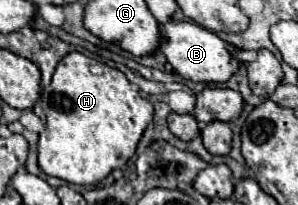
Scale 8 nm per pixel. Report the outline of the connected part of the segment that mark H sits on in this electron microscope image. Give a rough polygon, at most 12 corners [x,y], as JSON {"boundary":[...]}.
{"boundary":[[77,51],[41,91],[39,167],[99,183],[135,153],[153,105]]}

